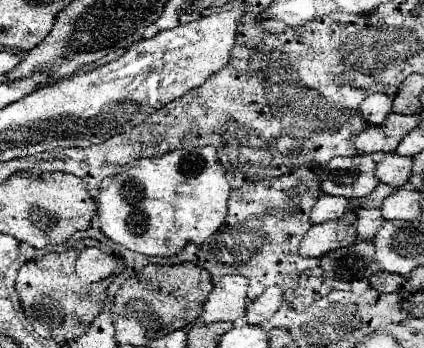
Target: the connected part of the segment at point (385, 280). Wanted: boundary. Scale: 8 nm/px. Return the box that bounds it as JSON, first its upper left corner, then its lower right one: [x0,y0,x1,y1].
[368,271,404,293]

